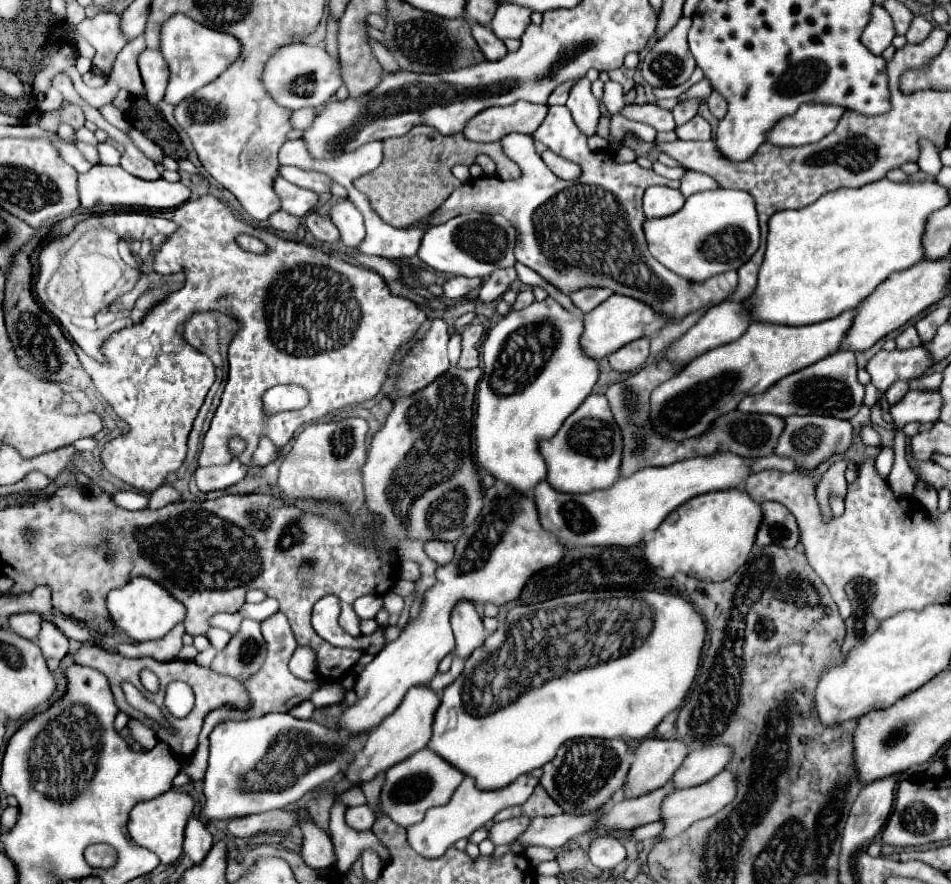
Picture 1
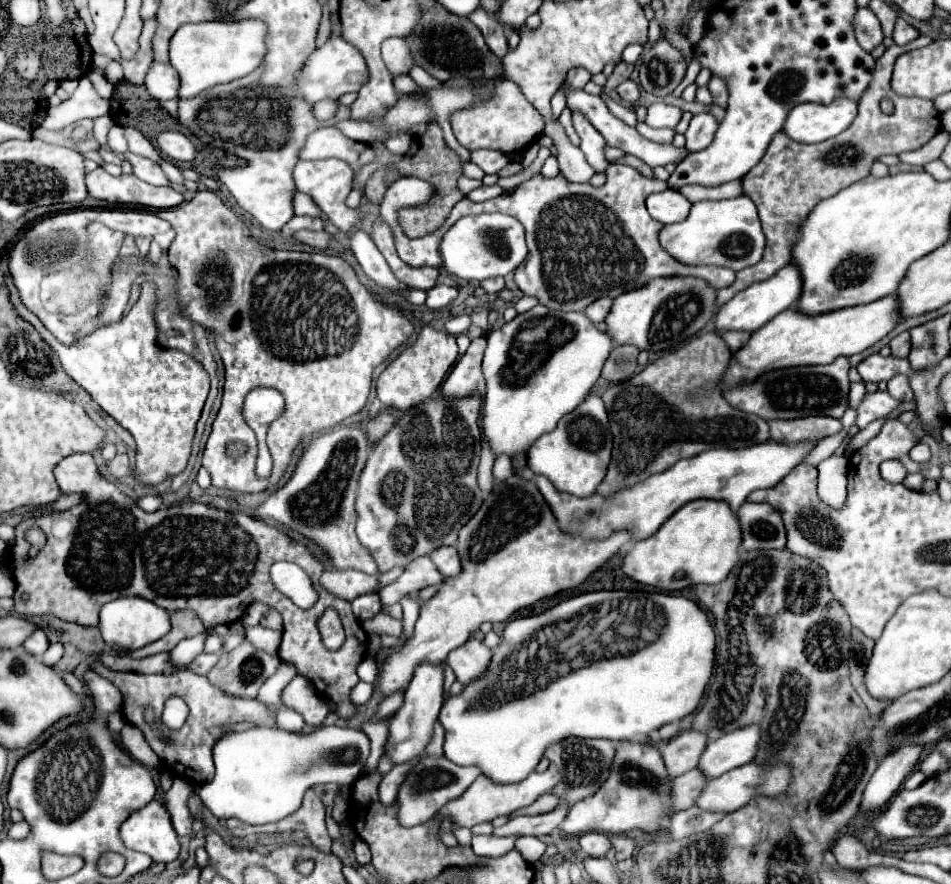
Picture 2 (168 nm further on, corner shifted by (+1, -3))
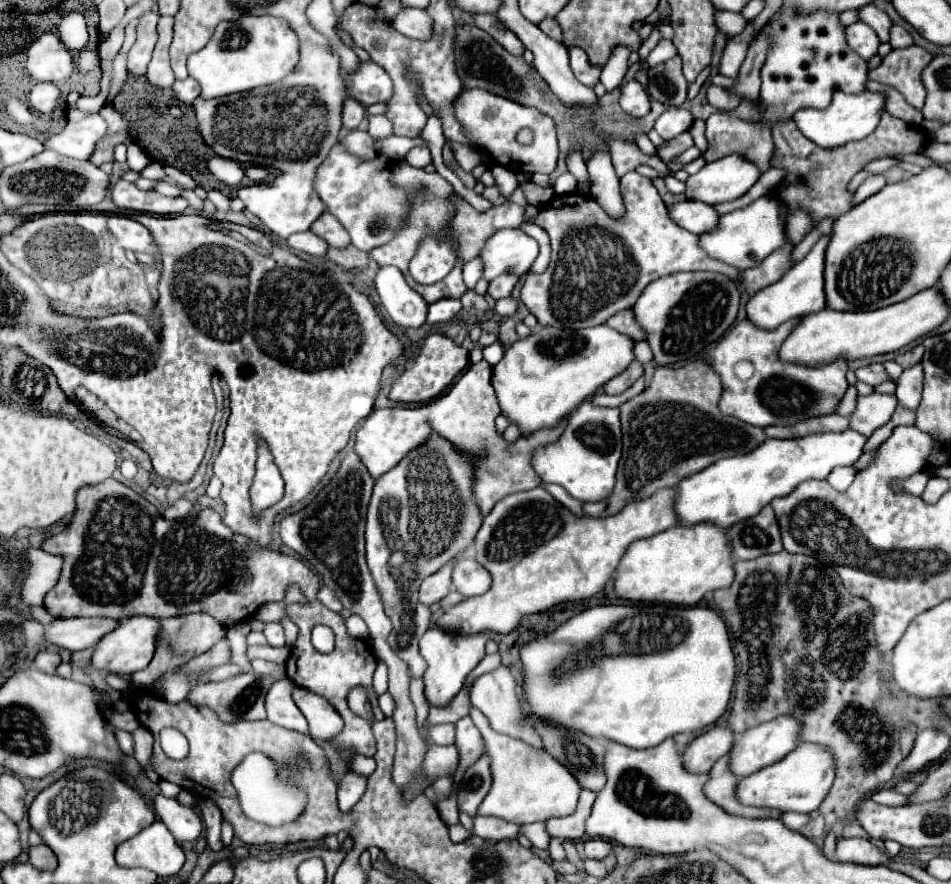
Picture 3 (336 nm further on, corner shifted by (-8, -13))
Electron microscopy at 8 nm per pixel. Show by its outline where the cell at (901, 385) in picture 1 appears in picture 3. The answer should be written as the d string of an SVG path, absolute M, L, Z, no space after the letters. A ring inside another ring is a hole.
M920 362L906 368L896 384L898 402L910 410L916 410L916 406L920 404L920 396L922 396L922 382L924 382L924 370Z

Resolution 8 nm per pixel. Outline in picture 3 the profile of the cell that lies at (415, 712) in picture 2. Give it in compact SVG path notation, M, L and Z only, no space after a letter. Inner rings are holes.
M430 628L420 640L420 654L428 662L424 674L424 694L430 706L446 706L462 688L464 678L478 666L484 658L484 646L488 642L486 634L450 634L440 628Z

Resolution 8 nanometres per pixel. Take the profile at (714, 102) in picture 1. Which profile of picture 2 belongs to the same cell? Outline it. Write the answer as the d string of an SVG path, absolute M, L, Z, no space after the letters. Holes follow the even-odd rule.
M713 76L707 88L709 88L711 96L713 96L713 104L725 108L725 106L727 106L727 96L729 96L729 94L727 94L727 86L725 86L725 82L723 82L723 80L717 80L717 78Z

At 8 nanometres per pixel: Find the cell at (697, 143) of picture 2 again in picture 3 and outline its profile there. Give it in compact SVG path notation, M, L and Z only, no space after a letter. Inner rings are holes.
M714 112L706 120L706 138L708 138L708 152L704 154L706 162L714 162L730 154L740 154L748 162L756 164L762 174L770 170L770 160L774 156L774 140L772 140L772 132L768 130L768 126L762 126L760 122L740 120L732 116L730 112Z

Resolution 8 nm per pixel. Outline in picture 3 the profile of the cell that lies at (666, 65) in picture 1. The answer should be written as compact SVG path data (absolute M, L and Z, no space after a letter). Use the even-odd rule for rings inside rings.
M672 58L648 70L648 94L666 106L682 106L686 102L688 82L682 74L680 58Z

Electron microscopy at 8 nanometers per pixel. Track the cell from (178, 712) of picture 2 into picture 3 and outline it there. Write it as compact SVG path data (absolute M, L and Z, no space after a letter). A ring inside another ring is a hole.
M164 728L160 732L160 740L162 740L162 750L170 758L184 758L184 754L188 754L188 740L178 730Z

